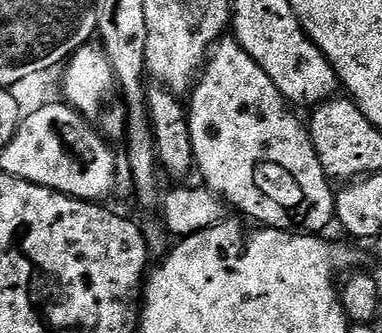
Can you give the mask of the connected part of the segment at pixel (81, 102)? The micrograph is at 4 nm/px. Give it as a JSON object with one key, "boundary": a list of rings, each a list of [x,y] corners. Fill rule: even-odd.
{"boundary":[[[84,46],[78,48],[63,68],[62,99],[76,112],[85,117],[92,128],[108,141],[122,141],[129,132],[129,109],[121,95],[119,83],[115,81],[113,66],[102,47]]]}

